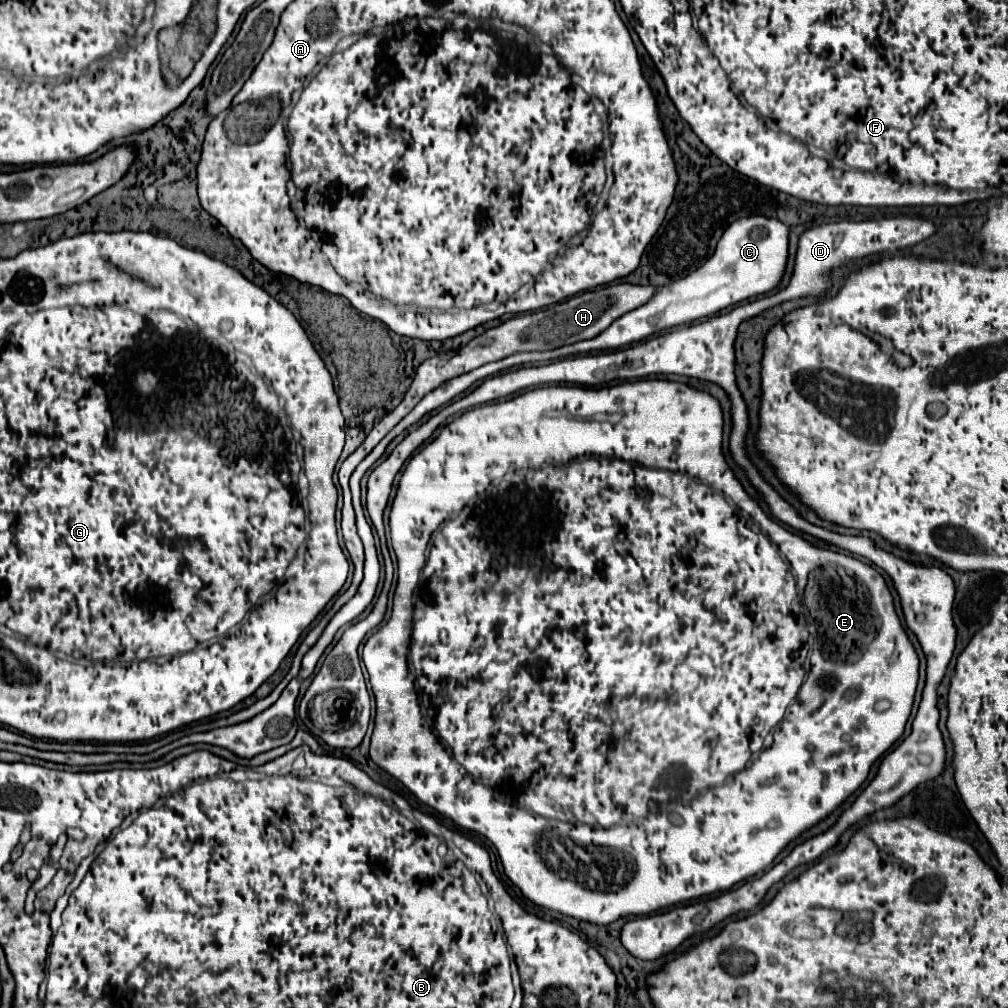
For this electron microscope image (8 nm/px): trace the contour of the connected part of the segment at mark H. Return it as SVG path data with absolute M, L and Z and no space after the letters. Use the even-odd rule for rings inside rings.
M613 282L613 284L605 284L599 286L595 290L583 292L579 296L569 298L567 302L559 302L547 310L539 310L533 314L523 314L523 316L515 316L507 322L503 322L497 328L491 328L487 332L483 332L481 336L473 338L467 346L455 350L455 352L447 352L447 354L439 354L435 358L425 360L415 374L415 380L411 384L411 388L407 390L403 402L391 412L387 414L379 424L373 426L373 430L369 432L369 436L365 438L365 442L341 464L339 470L339 484L349 484L349 478L353 474L353 470L357 468L357 464L391 432L391 428L401 422L417 404L419 400L429 394L431 390L435 390L439 384L443 384L445 380L451 380L459 374L471 372L483 364L501 360L505 356L511 356L513 352L529 352L529 350L551 350L551 348L559 348L563 344L573 344L579 340L589 340L595 338L599 332L603 332L605 328L609 328L617 318L621 318L623 314L647 304L659 288L655 286L641 286L641 284L627 284L627 282Z

